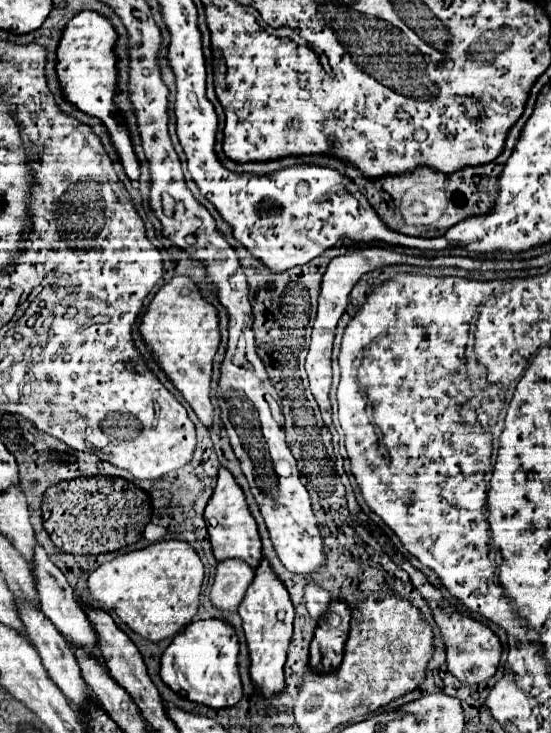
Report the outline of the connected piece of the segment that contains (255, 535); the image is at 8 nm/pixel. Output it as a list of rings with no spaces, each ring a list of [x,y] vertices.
[[[219,468],[217,486],[215,486],[207,506],[205,506],[203,518],[205,518],[209,540],[211,540],[211,546],[213,546],[213,556],[219,562],[229,560],[229,558],[239,558],[239,560],[245,560],[251,568],[259,566],[259,560],[261,560],[263,554],[261,554],[261,538],[259,538],[259,532],[257,532],[255,518],[249,512],[249,506],[245,502],[241,486],[235,482],[233,474],[225,468]]]

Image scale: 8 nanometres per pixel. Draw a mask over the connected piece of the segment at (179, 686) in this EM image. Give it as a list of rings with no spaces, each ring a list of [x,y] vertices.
[[[195,620],[177,634],[161,656],[161,678],[179,696],[209,708],[235,706],[243,698],[239,678],[239,638],[231,624],[223,620]]]

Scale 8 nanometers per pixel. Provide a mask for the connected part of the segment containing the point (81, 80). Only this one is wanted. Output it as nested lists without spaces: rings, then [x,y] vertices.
[[[97,12],[77,14],[65,26],[59,46],[57,46],[57,80],[61,84],[61,92],[67,102],[71,102],[77,110],[85,112],[87,116],[99,118],[107,126],[107,132],[111,136],[119,162],[123,164],[125,176],[129,180],[137,180],[141,164],[133,152],[129,132],[125,130],[125,124],[119,120],[115,104],[113,104],[115,86],[117,86],[117,66],[115,66],[117,58],[113,54],[115,40],[117,40],[117,34],[107,18],[103,18]]]

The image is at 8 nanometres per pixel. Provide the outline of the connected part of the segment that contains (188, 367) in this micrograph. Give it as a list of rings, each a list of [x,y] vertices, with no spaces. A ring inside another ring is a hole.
[[[173,276],[173,280],[167,282],[149,302],[139,324],[139,334],[159,368],[181,392],[197,418],[205,426],[211,426],[211,360],[219,346],[219,320],[215,308],[203,300],[197,286],[187,276]]]

